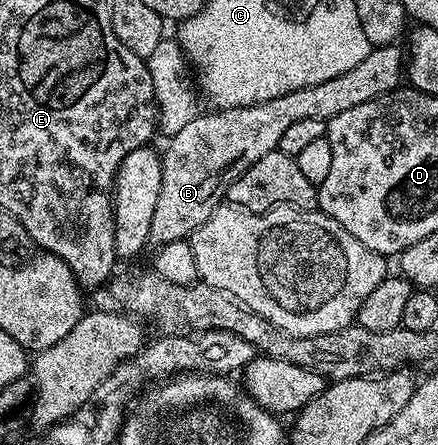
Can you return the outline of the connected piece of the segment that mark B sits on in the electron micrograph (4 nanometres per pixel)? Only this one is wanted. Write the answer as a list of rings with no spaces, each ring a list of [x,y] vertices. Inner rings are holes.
[[[398,44],[393,45],[376,45],[372,48],[369,55],[365,55],[365,59],[361,59],[361,63],[357,63],[357,67],[353,67],[353,71],[345,71],[345,75],[337,75],[337,79],[329,79],[320,85],[310,85],[309,87],[301,87],[297,91],[289,91],[285,95],[277,95],[277,99],[269,99],[262,101],[256,105],[242,105],[236,109],[220,109],[218,111],[210,111],[211,113],[200,112],[192,121],[185,123],[185,127],[181,127],[181,131],[177,131],[177,135],[173,135],[166,142],[167,150],[162,150],[163,170],[161,171],[161,195],[157,195],[157,208],[153,211],[153,223],[149,227],[149,235],[151,236],[150,244],[158,247],[165,243],[173,243],[190,238],[192,233],[197,231],[197,227],[201,227],[201,223],[205,223],[205,219],[209,219],[209,215],[213,215],[213,211],[218,205],[224,204],[227,196],[227,189],[236,181],[245,171],[249,171],[249,167],[253,167],[253,163],[257,163],[257,159],[262,159],[264,155],[276,152],[279,147],[281,135],[285,135],[286,129],[293,123],[298,123],[300,119],[321,119],[329,122],[337,115],[341,115],[341,111],[349,111],[349,107],[357,107],[360,103],[369,103],[369,99],[377,99],[381,95],[391,93],[393,90],[400,88],[405,81],[405,53]]]

